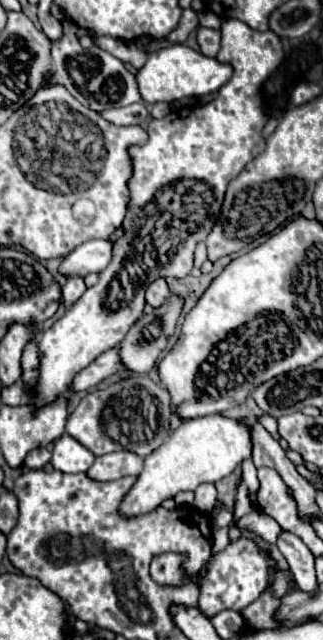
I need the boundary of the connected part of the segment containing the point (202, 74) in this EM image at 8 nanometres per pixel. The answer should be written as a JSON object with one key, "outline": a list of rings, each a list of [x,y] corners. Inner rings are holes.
{"outline":[[[168,44],[154,54],[148,56],[146,66],[136,72],[136,80],[140,84],[140,94],[144,102],[174,102],[186,96],[200,98],[220,90],[232,76],[232,66],[226,62],[218,62],[216,58],[204,56],[184,44]]]}

